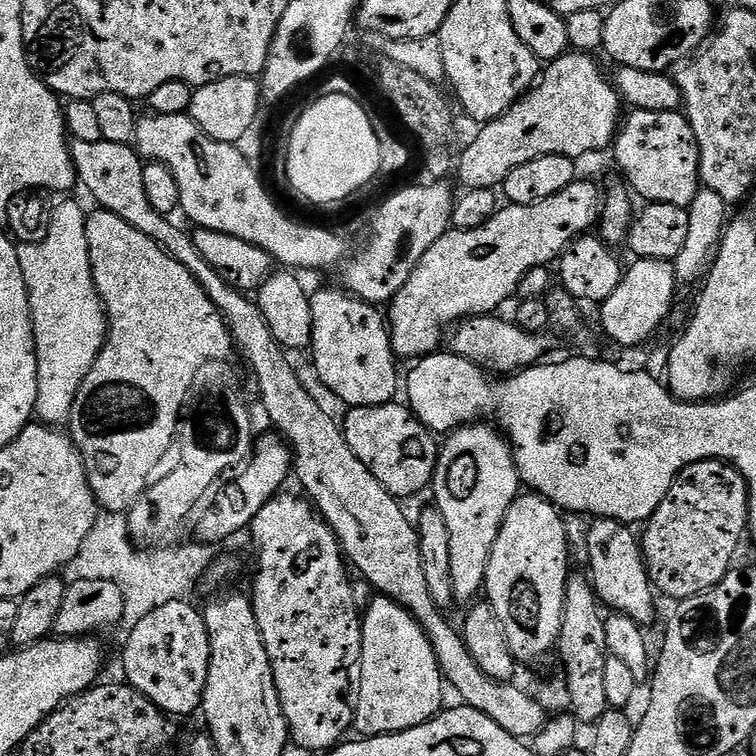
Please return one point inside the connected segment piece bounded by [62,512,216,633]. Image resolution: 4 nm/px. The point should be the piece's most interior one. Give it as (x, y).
(148, 578)

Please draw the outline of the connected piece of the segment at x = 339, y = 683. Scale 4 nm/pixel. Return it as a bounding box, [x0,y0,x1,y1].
[250,494,362,753]

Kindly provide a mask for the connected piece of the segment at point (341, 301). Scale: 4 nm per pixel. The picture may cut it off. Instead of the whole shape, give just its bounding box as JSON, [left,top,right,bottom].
[310,288,397,408]

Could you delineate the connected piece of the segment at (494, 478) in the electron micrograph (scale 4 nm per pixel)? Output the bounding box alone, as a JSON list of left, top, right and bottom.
[430,422,522,606]

